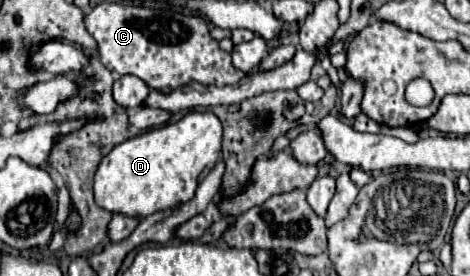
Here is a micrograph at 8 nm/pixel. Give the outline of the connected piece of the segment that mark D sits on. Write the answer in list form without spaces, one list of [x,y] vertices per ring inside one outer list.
[[[188,112],[178,122],[138,134],[106,154],[94,176],[96,204],[110,212],[150,216],[188,202],[220,158],[222,124],[212,112]]]

